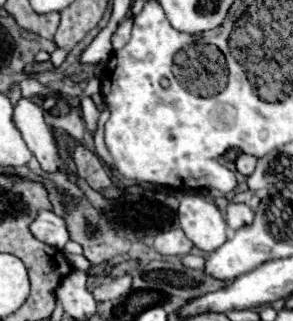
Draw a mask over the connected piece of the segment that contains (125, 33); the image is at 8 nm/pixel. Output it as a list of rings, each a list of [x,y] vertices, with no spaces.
[[[128,17],[124,23],[120,23],[118,29],[112,33],[112,47],[114,49],[122,49],[128,43],[130,29],[132,29],[132,17]]]

